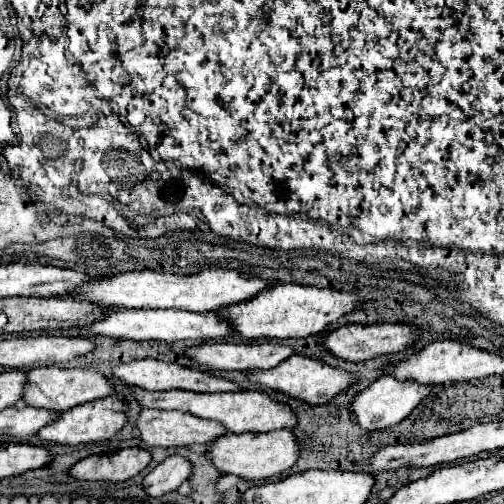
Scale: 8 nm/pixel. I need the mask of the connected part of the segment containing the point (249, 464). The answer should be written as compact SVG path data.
M290 428L272 430L272 432L244 432L244 434L226 434L218 440L214 440L212 450L206 452L216 468L220 468L222 474L236 474L246 480L264 480L272 476L280 476L282 472L290 470L298 456L300 456L300 442L294 436Z

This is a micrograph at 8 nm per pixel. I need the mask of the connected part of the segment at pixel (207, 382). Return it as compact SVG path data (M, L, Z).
M134 360L130 364L118 364L114 368L114 376L132 384L132 386L138 386L138 388L144 388L144 390L172 390L172 388L178 388L178 390L192 390L192 392L236 392L240 390L238 384L234 384L232 380L224 380L224 378L216 378L208 372L202 372L198 368L188 368L188 366L180 366L176 362L162 362L162 360Z

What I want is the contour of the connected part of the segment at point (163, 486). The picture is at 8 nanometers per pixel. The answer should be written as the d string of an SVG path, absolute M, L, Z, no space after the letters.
M170 456L144 478L146 494L152 498L158 498L166 492L178 490L180 484L190 478L190 472L192 472L190 460L182 456Z

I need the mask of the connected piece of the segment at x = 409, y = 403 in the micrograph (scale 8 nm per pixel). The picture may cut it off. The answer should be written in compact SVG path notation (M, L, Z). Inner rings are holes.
M382 376L354 398L350 410L358 416L358 422L364 430L382 430L402 422L422 400L430 396L430 390L432 386L420 384L416 380L398 380L394 376Z

